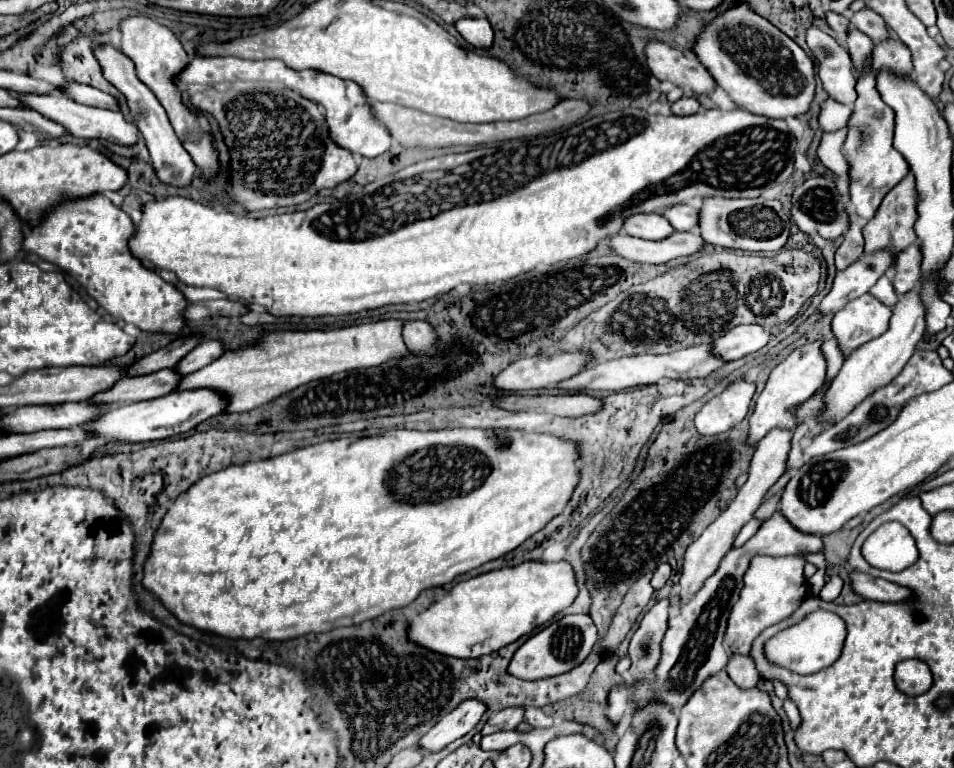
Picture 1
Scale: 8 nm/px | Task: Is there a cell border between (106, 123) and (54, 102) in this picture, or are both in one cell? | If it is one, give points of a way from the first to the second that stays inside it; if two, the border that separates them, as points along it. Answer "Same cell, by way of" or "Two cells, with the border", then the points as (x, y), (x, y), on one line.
Same cell, by way of (79, 111)

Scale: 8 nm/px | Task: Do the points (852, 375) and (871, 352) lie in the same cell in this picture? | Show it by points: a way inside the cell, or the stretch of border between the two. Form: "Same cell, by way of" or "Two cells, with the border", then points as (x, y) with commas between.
Same cell, by way of (862, 364)

